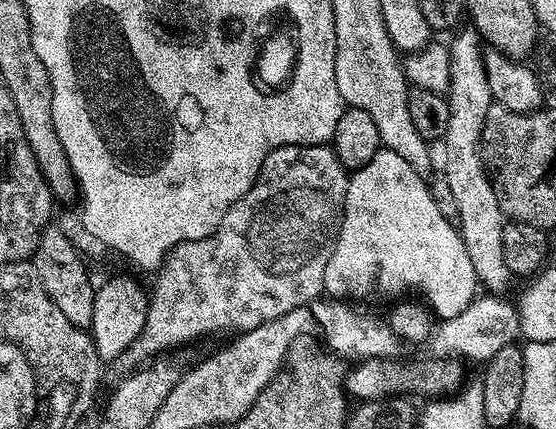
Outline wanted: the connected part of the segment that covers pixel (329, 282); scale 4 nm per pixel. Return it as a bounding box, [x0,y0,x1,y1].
[323,148,479,319]

